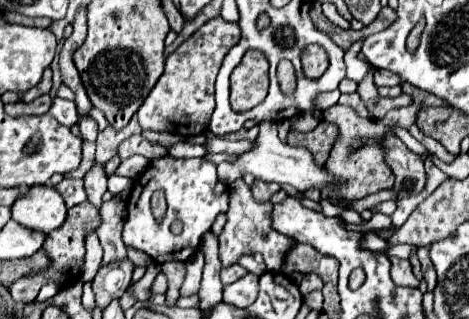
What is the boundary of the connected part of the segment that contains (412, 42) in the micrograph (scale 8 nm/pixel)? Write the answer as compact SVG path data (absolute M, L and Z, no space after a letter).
M422 18L410 32L407 38L407 47L411 52L414 52L419 45L420 37L425 28L425 19Z

